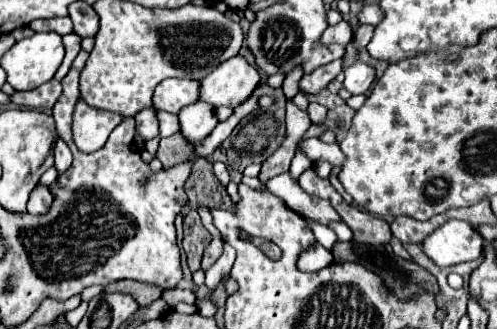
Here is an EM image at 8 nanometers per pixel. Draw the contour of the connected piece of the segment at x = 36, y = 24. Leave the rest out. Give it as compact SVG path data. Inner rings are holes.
M53 17L53 19L37 19L29 25L33 31L55 31L61 37L73 31L73 23L69 17Z

